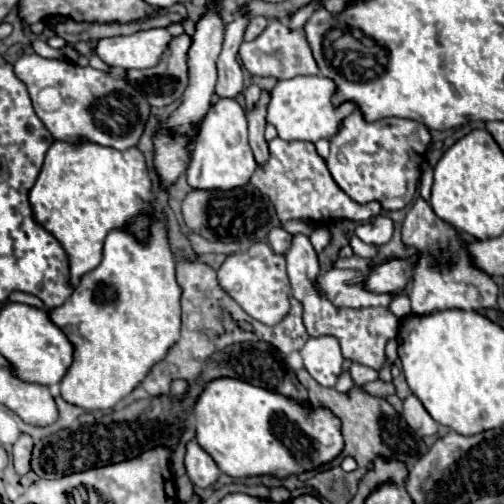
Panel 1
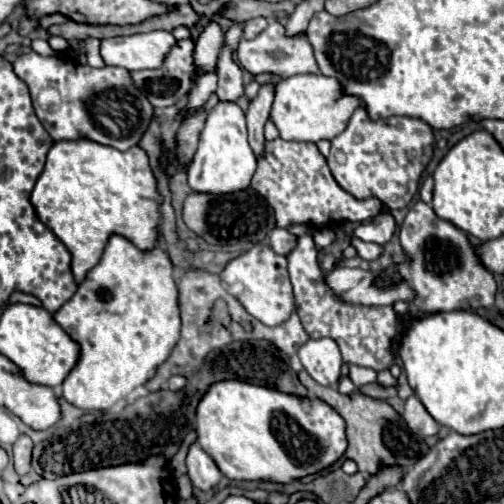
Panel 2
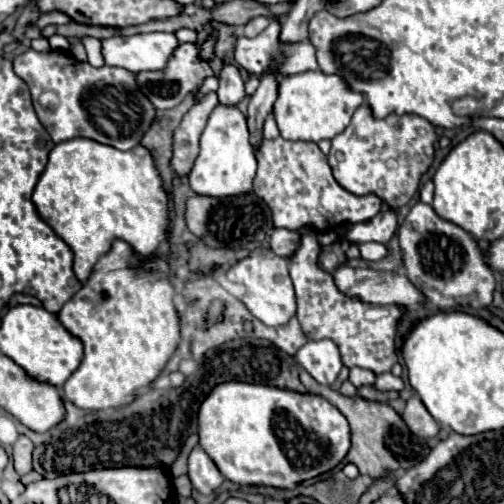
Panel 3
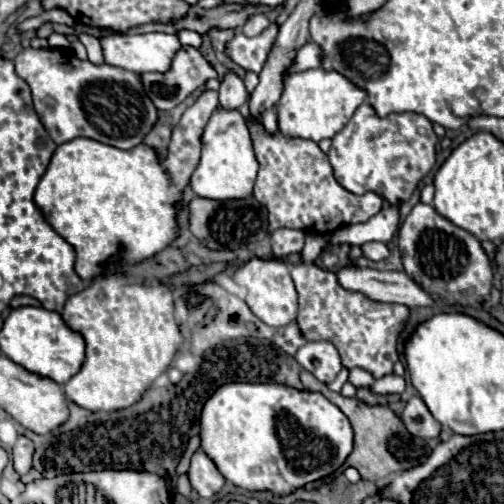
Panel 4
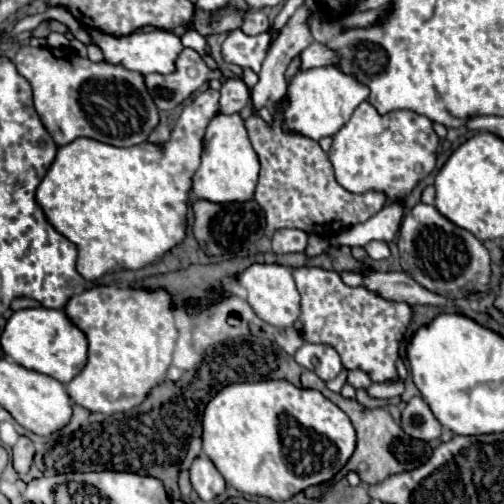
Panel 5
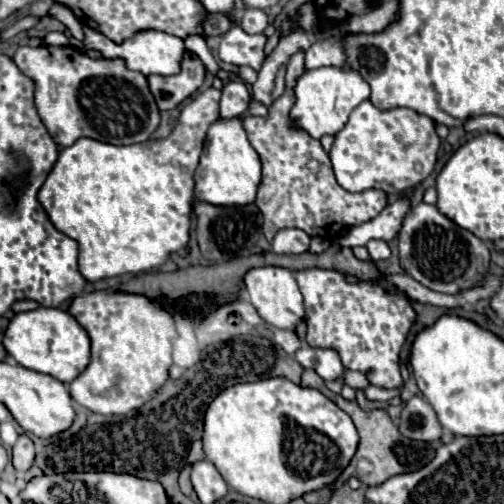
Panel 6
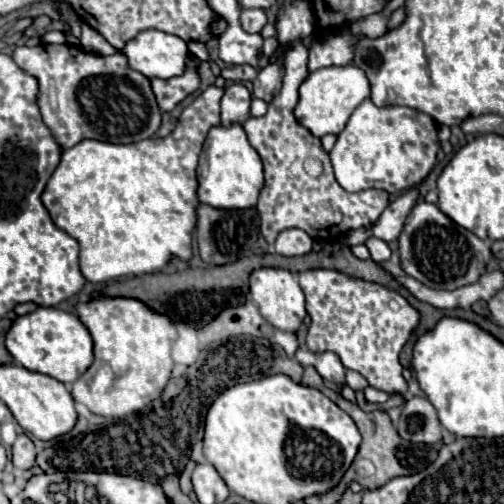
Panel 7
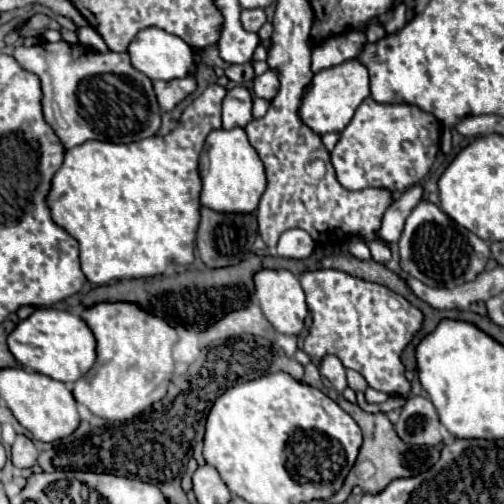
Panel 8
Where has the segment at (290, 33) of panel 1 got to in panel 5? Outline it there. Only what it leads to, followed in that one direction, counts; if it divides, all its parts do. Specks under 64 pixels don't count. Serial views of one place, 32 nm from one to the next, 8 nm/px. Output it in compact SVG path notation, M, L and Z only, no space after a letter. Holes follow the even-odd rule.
M232 30L222 44L222 56L226 62L260 72L264 56L272 44L272 36L274 30L262 32L258 36L246 36L242 30ZM312 42L308 48L304 48L298 58L300 58L300 70L310 70L310 68L318 68L318 66L324 66L330 62L330 52L324 44L318 44L318 42Z

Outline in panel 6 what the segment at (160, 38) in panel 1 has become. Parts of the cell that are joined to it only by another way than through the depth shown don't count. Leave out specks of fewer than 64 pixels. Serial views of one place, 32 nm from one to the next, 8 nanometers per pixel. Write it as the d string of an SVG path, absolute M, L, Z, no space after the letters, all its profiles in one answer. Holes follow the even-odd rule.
M84 26L84 34L86 34L86 40L84 40L86 48L100 50L102 56L108 58L108 60L122 58L126 62L126 68L142 72L144 76L150 76L150 74L170 76L170 74L180 72L180 58L182 58L186 48L184 48L182 38L178 38L178 36L172 36L172 34L166 34L166 32L160 32L160 30L144 30L144 32L134 34L128 40L124 40L122 44L116 44L114 40L106 38L104 34L100 34L98 30L94 30L90 26Z

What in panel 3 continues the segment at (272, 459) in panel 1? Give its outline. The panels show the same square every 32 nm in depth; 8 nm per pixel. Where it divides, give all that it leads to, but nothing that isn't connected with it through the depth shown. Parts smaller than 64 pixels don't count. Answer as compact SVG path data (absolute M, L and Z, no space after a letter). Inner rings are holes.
M234 380L228 384L216 384L216 388L212 388L212 392L200 404L198 436L198 444L214 460L224 478L236 484L266 484L276 488L292 488L302 480L332 470L338 462L342 462L350 448L350 432L346 418L322 396L298 394L282 388Z

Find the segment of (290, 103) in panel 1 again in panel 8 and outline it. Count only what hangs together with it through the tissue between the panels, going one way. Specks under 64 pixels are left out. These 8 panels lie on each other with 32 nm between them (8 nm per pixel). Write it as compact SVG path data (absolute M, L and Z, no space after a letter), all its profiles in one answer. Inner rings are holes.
M348 60L336 68L320 70L312 76L310 84L304 86L302 102L298 108L300 120L318 136L328 132L342 132L350 118L354 116L356 108L370 96L370 84L368 84L368 70L358 64L356 60Z

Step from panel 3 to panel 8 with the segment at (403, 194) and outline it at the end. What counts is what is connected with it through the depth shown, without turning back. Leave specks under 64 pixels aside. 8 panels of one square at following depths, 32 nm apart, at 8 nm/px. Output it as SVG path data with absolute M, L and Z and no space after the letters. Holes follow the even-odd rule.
M366 98L330 152L338 182L346 190L384 188L404 192L420 184L436 160L442 124L428 112L408 104L376 104Z

